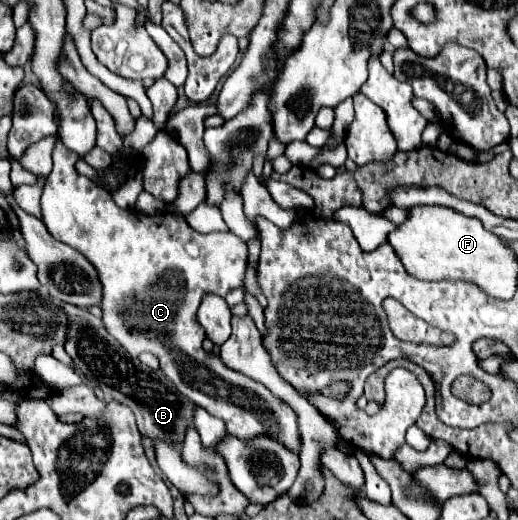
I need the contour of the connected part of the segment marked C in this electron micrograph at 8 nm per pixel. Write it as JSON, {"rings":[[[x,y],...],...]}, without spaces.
{"rings":[[[57,138],[53,148],[53,170],[45,178],[43,194],[41,194],[41,212],[43,224],[49,228],[51,236],[59,242],[69,244],[77,252],[81,252],[99,272],[99,280],[103,284],[103,324],[107,332],[117,338],[117,342],[131,354],[139,356],[141,352],[151,352],[161,362],[161,372],[175,384],[175,388],[193,400],[197,406],[205,408],[211,416],[221,418],[225,422],[227,434],[237,436],[241,440],[253,440],[261,434],[269,434],[269,438],[277,438],[283,442],[287,450],[299,454],[301,450],[301,434],[297,424],[295,410],[277,398],[271,390],[261,386],[261,382],[229,370],[213,352],[203,350],[205,330],[197,322],[197,308],[201,298],[207,292],[217,296],[225,296],[233,288],[243,286],[243,276],[247,268],[247,244],[231,234],[231,232],[213,232],[201,234],[193,230],[181,214],[161,212],[155,216],[145,216],[139,212],[129,212],[119,208],[107,190],[97,188],[87,176],[75,172],[77,154],[67,150],[63,142]]]}

